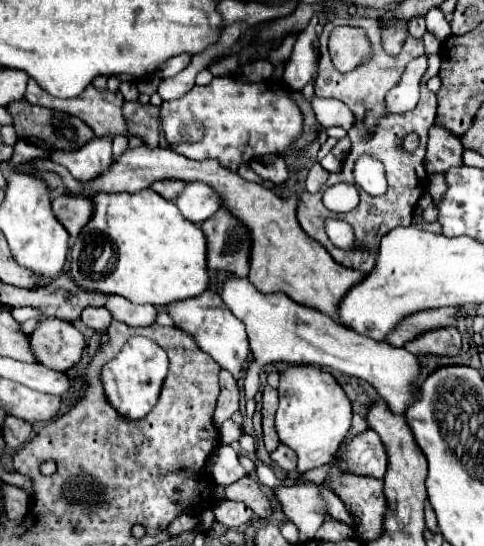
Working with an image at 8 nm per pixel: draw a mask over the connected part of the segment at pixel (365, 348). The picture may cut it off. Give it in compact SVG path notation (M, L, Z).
M228 279L224 283L222 299L228 309L246 325L250 349L256 357L244 377L244 399L252 399L256 395L258 373L266 363L310 363L332 367L340 373L364 379L388 403L392 413L406 413L406 409L418 397L420 387L416 385L416 379L420 373L420 363L406 349L360 335L344 325L334 323L320 311L296 305L286 295L264 295L248 279Z

